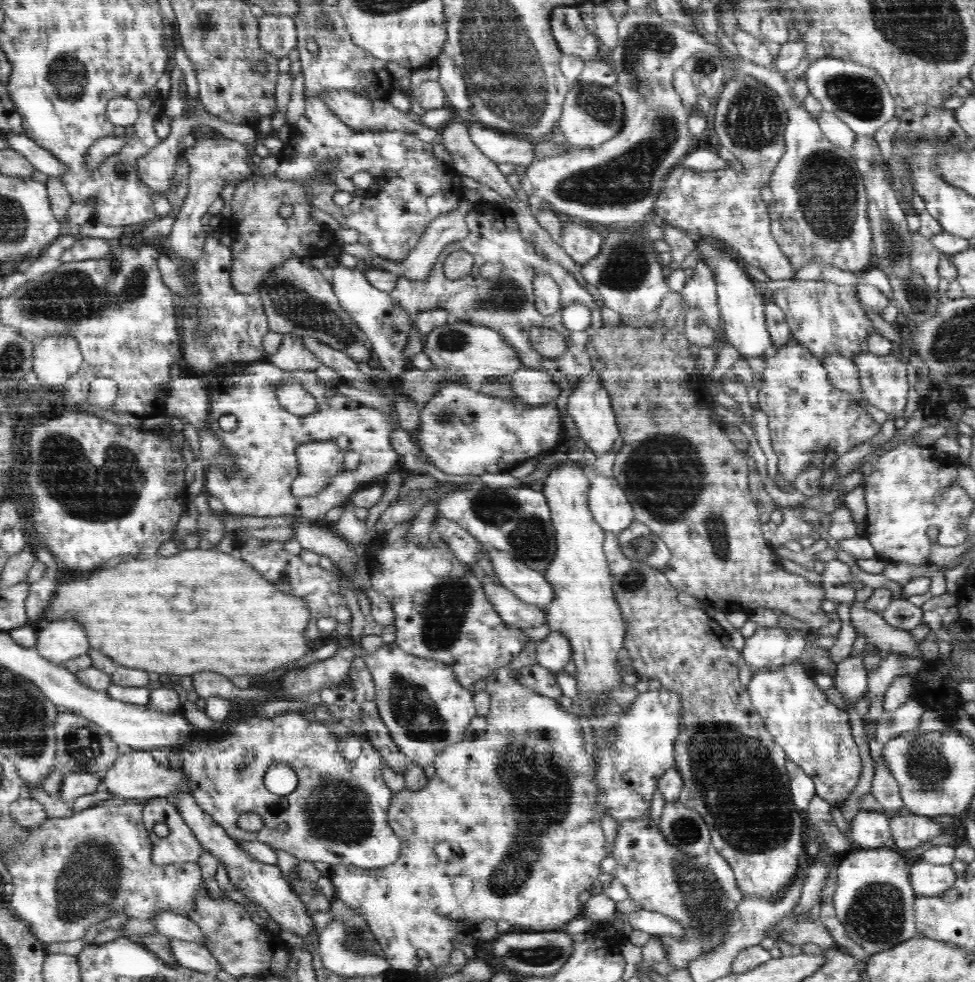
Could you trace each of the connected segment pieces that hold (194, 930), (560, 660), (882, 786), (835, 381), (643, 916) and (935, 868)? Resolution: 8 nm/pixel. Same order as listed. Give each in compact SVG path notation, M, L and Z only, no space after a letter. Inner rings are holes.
M170 908L156 912L150 922L154 924L158 933L166 935L170 939L187 940L206 947L206 935L200 927L189 917L180 916L172 912Z
M550 631L548 636L536 643L537 664L552 672L564 670L566 664L573 660L570 641L560 632Z
M882 756L875 762L871 793L887 813L896 814L904 805L896 777L888 770Z
M828 353L821 359L832 386L842 390L847 396L858 402L862 400L859 372L852 359L838 353Z
M639 909L625 914L634 929L648 932L651 935L667 934L676 940L684 940L686 929L676 920L656 911Z
M923 858L910 868L910 882L917 897L943 893L956 879L952 865L929 864Z

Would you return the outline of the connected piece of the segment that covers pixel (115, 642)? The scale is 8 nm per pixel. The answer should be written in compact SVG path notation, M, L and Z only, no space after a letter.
M205 544L196 549L188 550L182 549L179 553L174 555L174 558L156 558L156 560L130 560L126 564L118 564L112 570L104 570L98 574L92 574L88 578L76 578L70 582L62 582L57 588L58 592L53 597L49 610L44 614L44 623L51 620L66 620L70 616L80 618L79 624L84 624L88 632L88 642L92 650L96 650L111 660L114 660L119 666L126 666L127 668L141 669L147 672L156 672L158 674L196 674L196 672L216 672L222 674L226 678L230 676L260 676L266 674L270 670L276 670L278 666L290 664L300 660L302 656L306 656L312 648L310 648L310 640L306 637L310 621L310 607L305 603L305 600L289 596L281 592L272 582L266 580L248 561L243 559L236 559L228 553L222 553L215 548L211 548Z

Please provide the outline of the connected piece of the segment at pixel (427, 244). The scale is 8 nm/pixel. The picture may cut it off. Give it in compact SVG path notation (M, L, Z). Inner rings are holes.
M464 198L462 199L462 202L458 204L456 210L436 216L430 223L430 226L425 228L424 234L420 237L417 246L408 254L408 257L404 261L396 263L386 258L373 257L369 263L374 265L374 268L391 272L398 277L406 276L407 279L412 282L426 282L426 278L430 276L430 272L432 272L432 268L434 268L434 264L436 264L439 255L445 251L451 243L465 240L464 238L468 236L465 216L473 210L474 206L475 204L470 203L468 199Z

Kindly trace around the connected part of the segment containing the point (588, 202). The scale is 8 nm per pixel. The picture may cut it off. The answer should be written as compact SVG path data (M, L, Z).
M655 5L628 10L618 23L618 36L618 46L611 52L611 64L617 78L614 87L624 104L624 128L599 147L573 148L561 156L535 160L520 177L520 190L526 196L541 198L557 213L577 216L582 222L601 230L634 227L653 216L656 198L663 192L667 177L674 168L682 165L684 158L695 148L695 139L688 127L690 114L672 85L674 70L682 67L697 52L720 50L719 45L705 34L690 32L677 22L660 16Z

